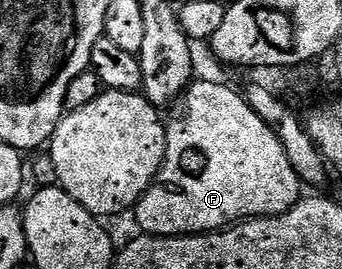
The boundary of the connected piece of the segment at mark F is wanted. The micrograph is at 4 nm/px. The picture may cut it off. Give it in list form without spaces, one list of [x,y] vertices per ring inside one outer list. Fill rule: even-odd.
[[[195,80],[186,87],[182,114],[166,126],[166,158],[153,184],[142,193],[136,207],[143,235],[176,238],[188,234],[209,234],[251,218],[275,218],[300,200],[298,174],[278,137],[260,120],[245,97],[230,86]]]

